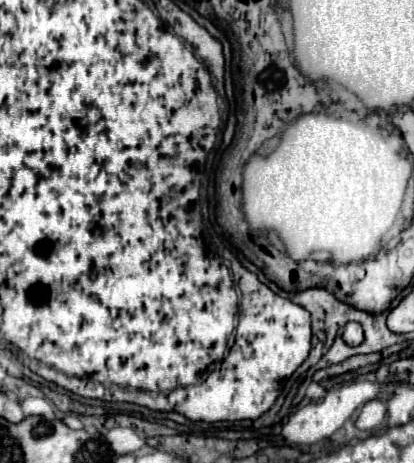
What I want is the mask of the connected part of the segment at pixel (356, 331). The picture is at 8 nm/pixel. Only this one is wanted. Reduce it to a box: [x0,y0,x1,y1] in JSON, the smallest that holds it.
[342,322,364,346]

